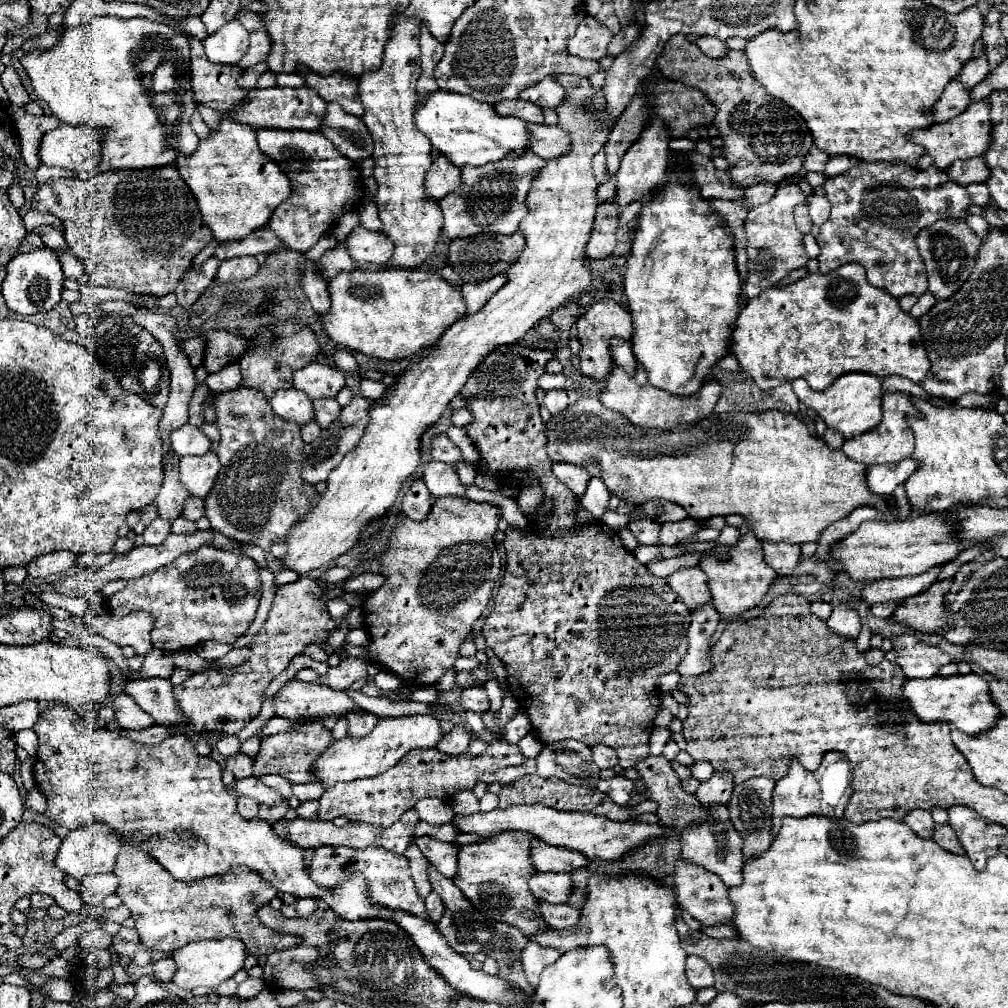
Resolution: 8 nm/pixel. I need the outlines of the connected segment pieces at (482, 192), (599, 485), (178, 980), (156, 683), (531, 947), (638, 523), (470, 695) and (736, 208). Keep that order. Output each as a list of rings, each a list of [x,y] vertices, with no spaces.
[[[531,150],[523,156],[507,156],[507,160],[491,162],[483,168],[463,168],[461,184],[463,192],[455,192],[445,196],[439,202],[443,212],[443,236],[449,240],[457,240],[461,236],[475,236],[481,232],[497,232],[497,234],[513,234],[519,228],[519,222],[527,216],[527,192],[531,190],[531,182],[543,168],[545,160],[535,156]]]
[[[591,478],[587,492],[581,498],[581,504],[585,510],[589,510],[597,520],[607,512],[609,506],[609,488],[599,478]]]
[[[223,938],[223,940],[199,940],[199,942],[191,942],[183,948],[179,948],[173,954],[175,962],[177,962],[177,972],[173,976],[173,982],[179,988],[191,990],[195,986],[219,986],[221,982],[229,980],[235,976],[235,972],[239,972],[245,964],[247,958],[247,948],[241,944],[241,940],[233,940],[233,938]]]
[[[135,678],[125,684],[125,694],[133,696],[135,702],[153,716],[159,726],[183,726],[187,716],[179,712],[173,698],[173,684],[165,678]]]
[[[529,942],[527,948],[523,950],[523,970],[525,970],[527,980],[533,986],[537,986],[539,984],[539,974],[543,972],[543,968],[549,966],[549,964],[553,964],[559,956],[561,956],[559,950],[551,950],[547,946]]]
[[[633,516],[629,522],[627,522],[627,530],[635,534],[637,542],[639,544],[657,544],[657,536],[659,536],[659,524],[647,516]]]
[[[469,688],[461,692],[461,706],[463,710],[473,710],[477,714],[483,714],[489,710],[489,698],[483,688]]]
[[[711,200],[709,202],[713,210],[727,222],[727,226],[733,232],[735,238],[735,256],[737,256],[737,268],[743,280],[747,280],[747,238],[743,232],[743,226],[747,222],[749,210],[743,208],[743,204],[731,202],[731,200]]]

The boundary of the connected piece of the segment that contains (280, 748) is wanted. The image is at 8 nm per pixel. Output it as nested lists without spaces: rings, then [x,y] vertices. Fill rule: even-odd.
[[[301,722],[289,732],[277,734],[277,736],[267,736],[261,742],[261,752],[253,760],[253,776],[265,776],[265,774],[279,774],[287,778],[293,784],[307,784],[313,782],[315,776],[309,772],[309,766],[317,756],[325,752],[329,742],[333,740],[331,732],[323,728],[321,722]]]

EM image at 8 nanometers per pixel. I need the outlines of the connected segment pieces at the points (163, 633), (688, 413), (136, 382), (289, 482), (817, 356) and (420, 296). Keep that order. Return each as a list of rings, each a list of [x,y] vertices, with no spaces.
[[[215,552],[217,556],[209,562],[209,570],[205,566],[201,570],[179,574],[173,566],[163,566],[147,576],[129,580],[121,592],[109,598],[111,614],[123,616],[135,610],[153,610],[155,630],[151,632],[151,644],[165,652],[193,648],[207,640],[233,644],[249,630],[255,618],[261,598],[259,566],[253,558],[241,552]]]
[[[615,366],[607,378],[607,388],[599,394],[599,400],[607,408],[621,412],[635,426],[671,430],[677,424],[691,424],[691,422],[697,422],[697,420],[703,420],[705,416],[709,416],[719,400],[719,394],[721,394],[721,386],[715,378],[707,378],[697,394],[683,398],[683,396],[671,396],[671,394],[661,392],[659,388],[651,386],[647,372],[641,366],[637,368],[635,376],[627,376],[623,372],[623,368]]]
[[[101,310],[75,316],[75,330],[81,336],[81,344],[109,370],[115,372],[119,384],[143,396],[149,404],[157,408],[165,408],[169,398],[169,372],[167,362],[163,356],[161,344],[141,326],[129,320],[129,316],[119,314],[107,314]]]
[[[237,388],[223,392],[215,400],[215,412],[217,412],[217,426],[221,430],[221,442],[217,446],[221,470],[213,490],[205,498],[205,516],[211,520],[213,530],[233,540],[245,544],[257,544],[263,550],[269,550],[271,544],[283,542],[295,520],[299,520],[311,508],[315,508],[319,500],[315,488],[305,484],[301,478],[303,460],[299,458],[305,458],[301,430],[295,422],[287,422],[275,416],[265,396],[253,388]]]
[[[845,264],[829,274],[807,274],[785,288],[763,290],[739,312],[731,334],[731,352],[761,390],[777,388],[795,378],[805,378],[813,390],[825,390],[849,372],[865,372],[879,378],[897,374],[919,384],[931,368],[917,318],[903,312],[889,292],[867,284],[865,270],[859,264]]]
[[[423,268],[341,272],[329,282],[329,292],[331,312],[321,318],[329,338],[345,348],[389,362],[433,346],[447,326],[465,314],[461,292],[439,274]]]

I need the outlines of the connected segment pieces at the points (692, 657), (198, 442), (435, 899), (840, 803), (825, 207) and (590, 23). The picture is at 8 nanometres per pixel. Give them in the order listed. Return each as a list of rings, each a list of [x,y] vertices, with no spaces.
[[[703,606],[691,612],[689,624],[689,650],[679,664],[681,676],[701,676],[711,670],[711,646],[713,632],[721,620],[721,614],[711,606]]]
[[[185,424],[171,432],[171,448],[179,456],[203,456],[211,450],[211,440],[203,436],[201,428]]]
[[[431,892],[431,894],[425,898],[425,906],[427,906],[427,912],[429,912],[431,920],[433,920],[433,922],[439,922],[441,916],[443,916],[443,908],[445,908],[441,896],[435,894],[435,892]]]
[[[829,752],[823,756],[821,766],[815,772],[807,772],[797,760],[791,762],[789,774],[775,784],[773,790],[773,818],[805,818],[805,816],[827,816],[827,818],[843,818],[845,806],[853,792],[850,786],[852,773],[849,764],[841,754]]]
[[[813,194],[809,198],[809,212],[811,212],[811,218],[813,218],[815,226],[821,226],[829,218],[829,210],[831,210],[831,206],[829,206],[825,196]]]
[[[587,16],[583,24],[579,24],[575,36],[567,42],[567,52],[571,52],[571,56],[599,62],[605,56],[611,38],[613,34],[607,26],[603,26],[597,18]]]

